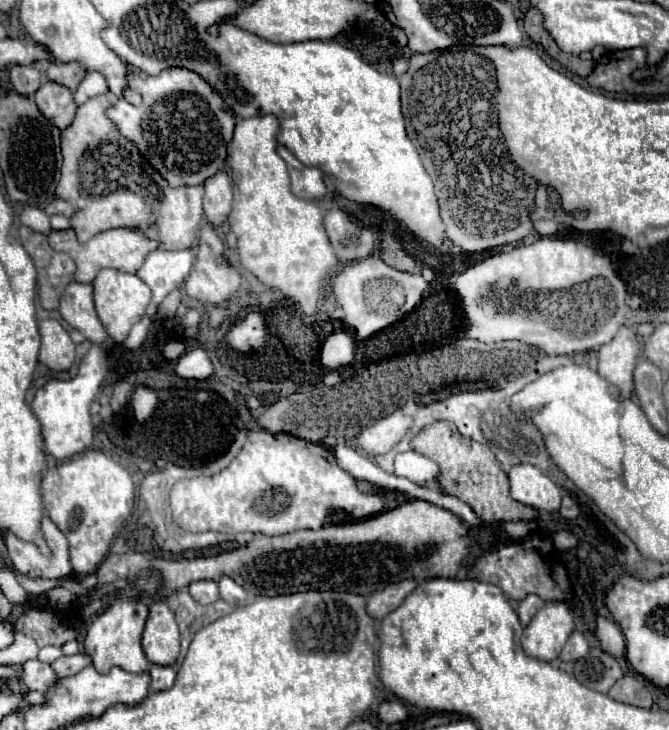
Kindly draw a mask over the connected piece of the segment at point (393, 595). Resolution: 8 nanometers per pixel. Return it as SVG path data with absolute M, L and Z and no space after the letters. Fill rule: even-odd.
M402 579L400 583L392 583L390 587L384 587L382 591L376 591L368 599L368 613L376 621L382 621L390 611L398 609L406 595L410 595L418 587L418 581L414 579Z

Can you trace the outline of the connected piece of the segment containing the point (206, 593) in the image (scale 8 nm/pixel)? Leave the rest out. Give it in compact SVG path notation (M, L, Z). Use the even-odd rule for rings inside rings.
M196 581L190 585L190 595L194 597L194 601L202 603L202 605L210 605L214 601L218 601L218 583L216 581Z

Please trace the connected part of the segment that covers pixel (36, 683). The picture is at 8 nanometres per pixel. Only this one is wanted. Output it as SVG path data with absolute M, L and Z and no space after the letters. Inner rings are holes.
M32 659L32 661L26 661L22 665L22 683L26 683L26 687L32 691L44 693L48 687L54 685L56 679L58 677L48 663Z

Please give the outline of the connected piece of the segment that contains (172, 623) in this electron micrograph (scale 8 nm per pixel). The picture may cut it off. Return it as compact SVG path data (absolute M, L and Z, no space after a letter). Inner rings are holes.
M166 601L150 603L150 615L142 631L142 649L154 665L174 665L180 649L178 625L174 611Z

